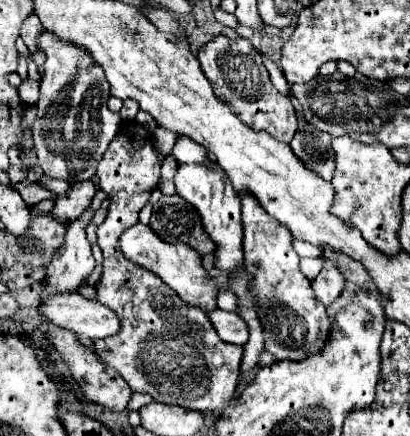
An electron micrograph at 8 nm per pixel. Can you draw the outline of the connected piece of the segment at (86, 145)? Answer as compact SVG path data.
M44 27L38 35L38 49L46 53L44 79L36 103L38 113L32 125L38 163L48 177L66 179L68 183L88 181L96 173L96 165L122 125L120 115L112 113L106 105L110 99L108 81L104 79L100 65L92 63L92 57L88 57L82 47L52 39Z

